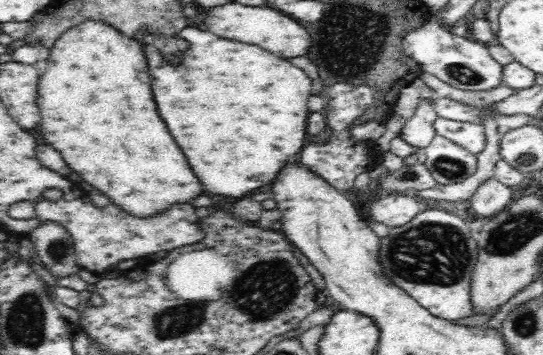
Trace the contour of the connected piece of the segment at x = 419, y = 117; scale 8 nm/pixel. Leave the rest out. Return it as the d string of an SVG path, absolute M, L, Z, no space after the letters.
M421 101L415 115L404 122L400 136L404 141L416 147L426 148L437 134L434 121L439 118L431 101Z

